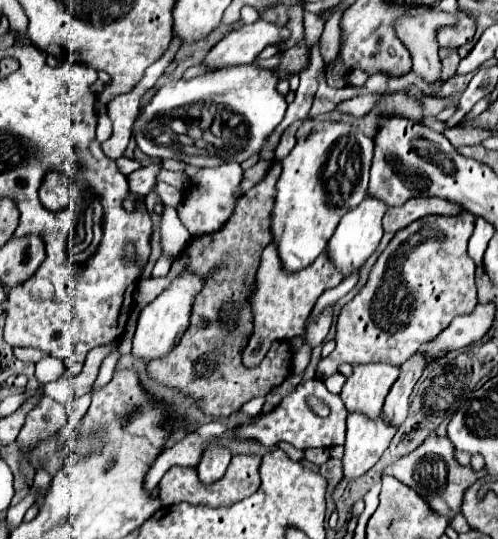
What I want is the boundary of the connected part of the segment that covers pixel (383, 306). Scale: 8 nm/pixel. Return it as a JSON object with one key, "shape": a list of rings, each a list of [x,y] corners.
{"shape":[[[462,211],[456,217],[428,215],[394,235],[384,253],[378,257],[364,289],[360,289],[360,293],[348,305],[342,307],[336,325],[336,349],[330,353],[330,357],[320,359],[316,369],[316,379],[322,381],[334,375],[340,363],[402,365],[420,349],[420,345],[432,341],[440,331],[444,331],[454,317],[470,313],[478,305],[476,283],[474,283],[476,265],[466,251],[468,239],[474,231],[474,219],[476,217],[470,211]]]}

